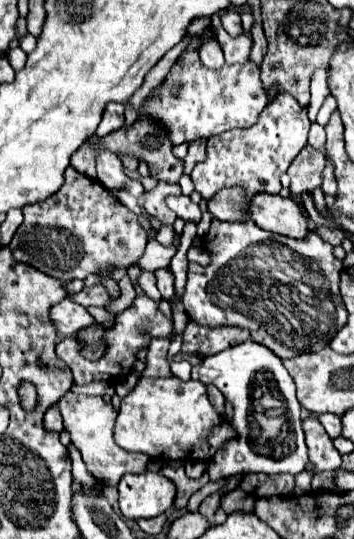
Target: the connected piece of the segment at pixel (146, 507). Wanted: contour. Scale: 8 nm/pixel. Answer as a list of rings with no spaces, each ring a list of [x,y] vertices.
[[[154,472],[144,474],[126,474],[118,484],[118,506],[124,518],[140,520],[154,518],[174,504],[176,488],[174,484]]]

